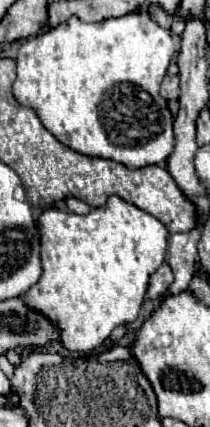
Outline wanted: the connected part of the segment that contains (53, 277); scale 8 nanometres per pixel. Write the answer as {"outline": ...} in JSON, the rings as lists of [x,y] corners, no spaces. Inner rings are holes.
{"outline":[[[110,196],[104,206],[94,208],[84,216],[60,208],[48,208],[40,214],[38,226],[42,244],[42,276],[22,296],[22,300],[28,308],[44,314],[58,328],[64,348],[72,352],[90,352],[98,348],[116,326],[136,320],[146,296],[150,274],[160,268],[166,258],[168,230],[158,218],[120,196]]]}

